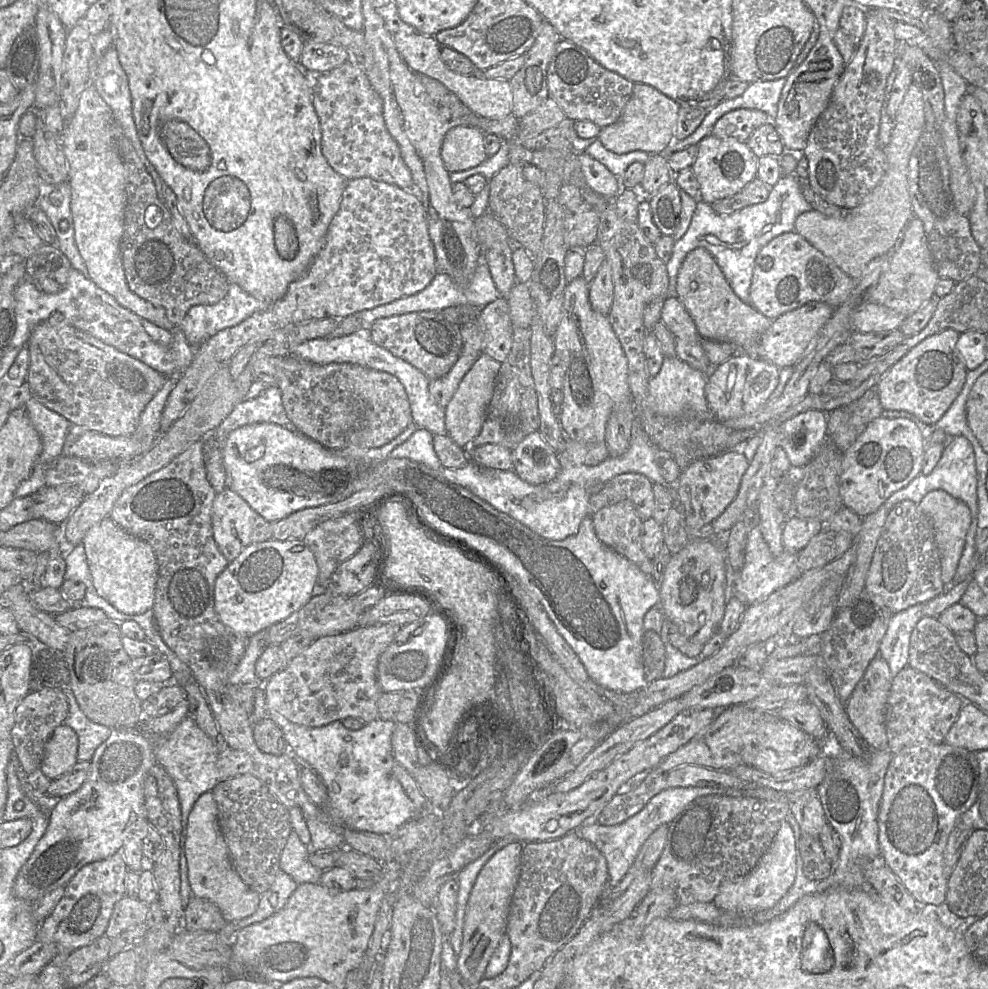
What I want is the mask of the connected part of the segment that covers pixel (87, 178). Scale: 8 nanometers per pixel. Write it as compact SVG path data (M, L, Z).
M93 85L81 93L75 114L65 121L61 135L68 162L71 188L71 214L74 239L88 270L88 278L110 294L118 304L156 326L174 332L178 326L167 318L165 310L133 293L127 284L121 255L121 239L127 205L127 171L118 150L123 130L111 107Z

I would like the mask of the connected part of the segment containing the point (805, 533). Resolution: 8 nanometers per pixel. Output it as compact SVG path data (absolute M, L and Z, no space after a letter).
M791 516L786 519L783 527L782 541L785 550L798 554L824 529L824 524L818 520Z

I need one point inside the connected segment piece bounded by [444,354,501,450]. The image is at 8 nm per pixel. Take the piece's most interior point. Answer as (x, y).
(465, 413)

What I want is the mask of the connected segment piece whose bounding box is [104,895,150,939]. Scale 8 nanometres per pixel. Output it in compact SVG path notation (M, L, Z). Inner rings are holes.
M125 895L115 904L104 936L113 939L131 927L145 923L149 910L149 905Z

